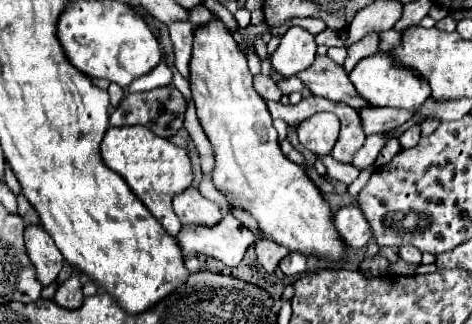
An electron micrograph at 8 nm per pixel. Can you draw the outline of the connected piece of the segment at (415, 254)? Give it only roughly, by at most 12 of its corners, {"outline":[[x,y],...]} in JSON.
{"outline":[[401,246],[399,256],[409,264],[421,264],[415,246]]}

